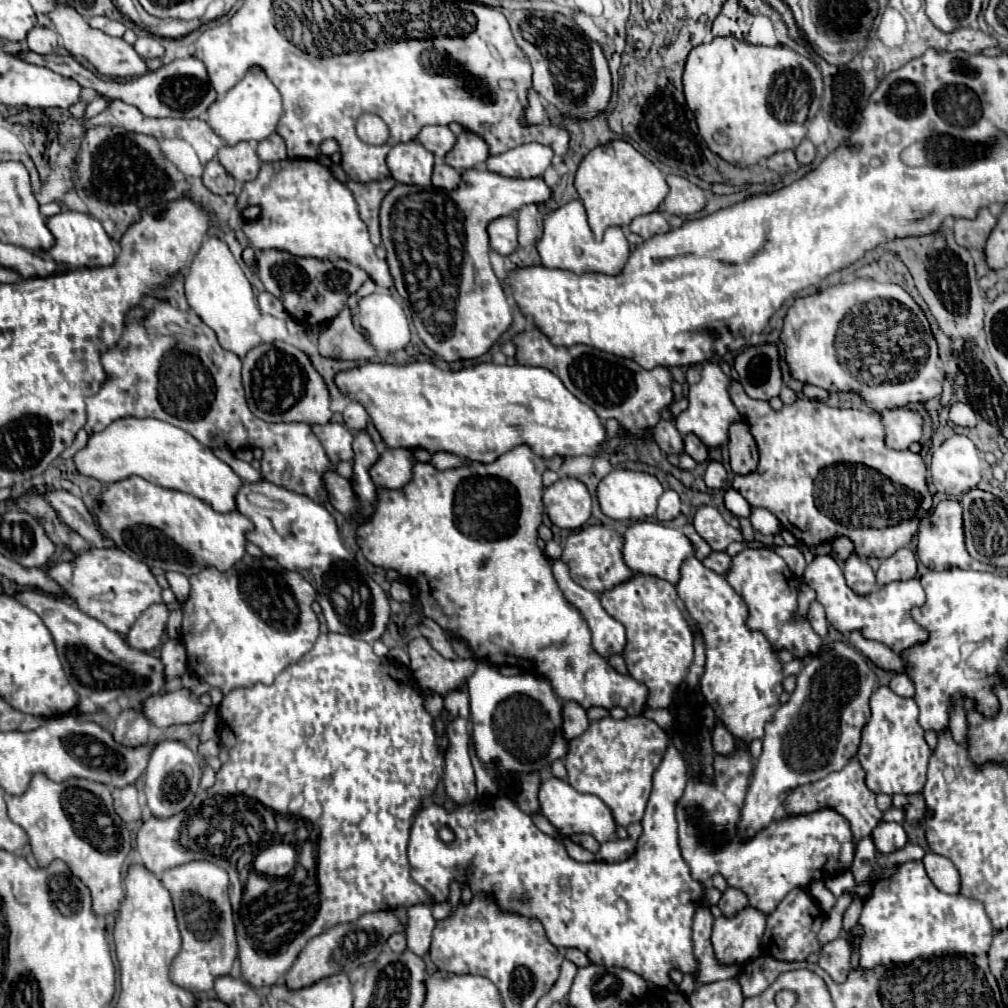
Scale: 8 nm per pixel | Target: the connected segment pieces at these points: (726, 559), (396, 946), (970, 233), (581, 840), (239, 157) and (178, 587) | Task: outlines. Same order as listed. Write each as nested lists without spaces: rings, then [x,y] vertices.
[[[713,551],[707,559],[703,559],[703,565],[719,575],[725,575],[731,569],[731,557],[723,551]]]
[[[393,933],[393,935],[387,939],[387,945],[391,947],[391,951],[395,951],[395,953],[403,953],[403,951],[407,949],[405,933]]]
[[[981,209],[977,219],[957,219],[955,221],[955,241],[967,249],[985,251],[985,241],[991,229],[997,225],[997,219],[989,209]]]
[[[579,833],[579,835],[571,835],[571,841],[579,843],[581,847],[585,847],[585,849],[591,851],[591,853],[597,853],[597,851],[599,851],[599,843],[597,843],[591,835],[583,835],[583,833]]]
[[[241,141],[237,145],[223,145],[217,153],[217,159],[227,169],[227,173],[239,183],[253,181],[261,169],[255,145],[247,141]]]
[[[169,571],[165,577],[167,577],[175,597],[183,603],[189,597],[189,579],[183,573],[173,573],[173,571]]]

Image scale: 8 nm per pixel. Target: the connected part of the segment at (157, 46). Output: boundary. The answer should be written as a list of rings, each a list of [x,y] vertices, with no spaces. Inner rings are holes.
[[[139,37],[135,43],[135,51],[143,57],[143,59],[157,59],[165,55],[163,45],[155,39],[155,37]]]

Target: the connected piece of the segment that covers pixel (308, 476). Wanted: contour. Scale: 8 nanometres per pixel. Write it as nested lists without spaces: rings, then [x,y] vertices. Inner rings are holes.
[[[143,297],[143,301],[131,309],[121,341],[103,353],[101,365],[107,373],[107,381],[101,385],[99,393],[85,401],[89,407],[89,423],[85,423],[83,429],[89,435],[103,431],[119,417],[153,417],[181,427],[211,449],[223,447],[233,452],[261,447],[261,473],[267,481],[303,493],[317,503],[327,499],[323,473],[333,469],[333,465],[311,427],[303,423],[283,425],[259,421],[249,411],[245,399],[241,359],[221,349],[215,333],[193,311],[179,311],[167,301]],[[165,367],[169,367],[173,377],[169,385],[165,385],[167,403],[163,405],[159,399],[159,383]]]

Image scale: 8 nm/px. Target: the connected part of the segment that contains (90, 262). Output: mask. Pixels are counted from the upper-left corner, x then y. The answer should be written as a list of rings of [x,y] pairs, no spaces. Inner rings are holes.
[[[63,211],[63,213],[55,215],[55,217],[51,217],[47,227],[55,235],[55,245],[53,245],[53,249],[49,253],[57,263],[67,265],[69,269],[75,269],[79,265],[83,265],[83,267],[107,267],[107,265],[113,265],[115,249],[113,249],[111,237],[105,233],[101,221],[97,221],[95,217],[91,217],[87,213],[79,213],[79,211]]]

